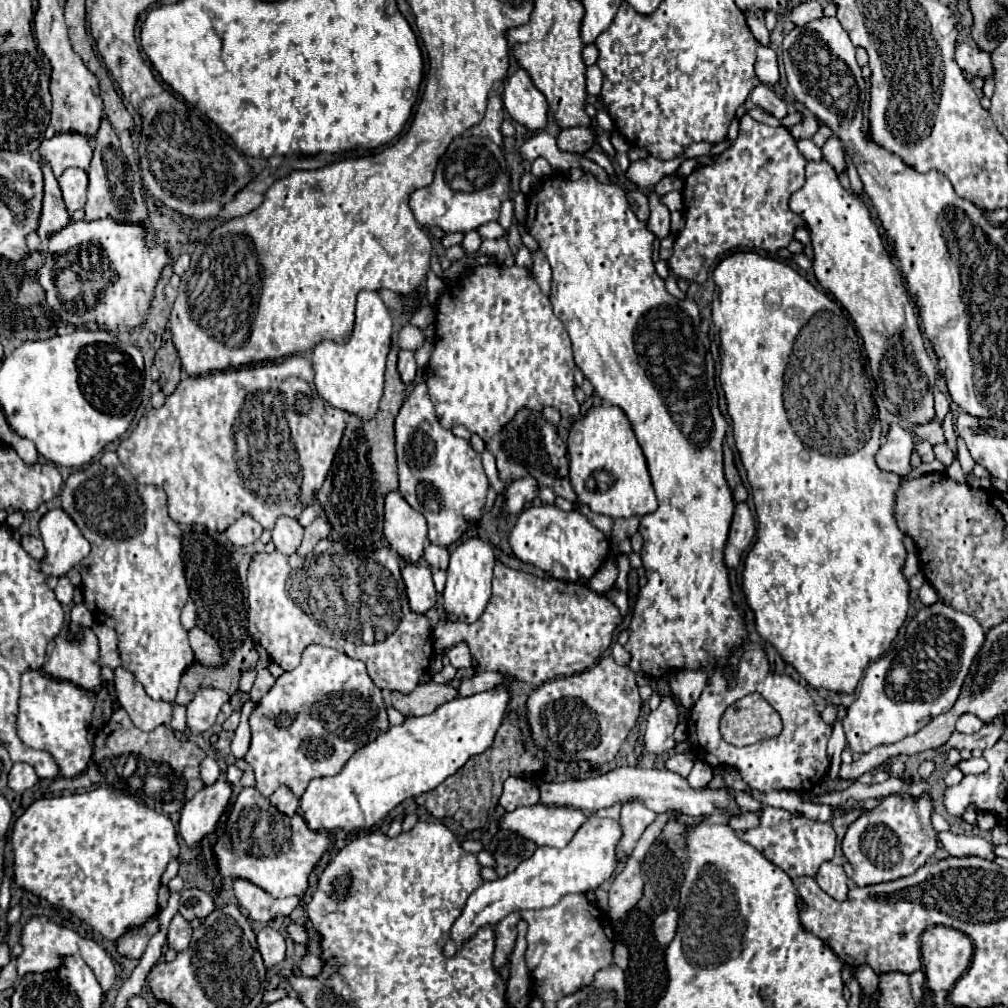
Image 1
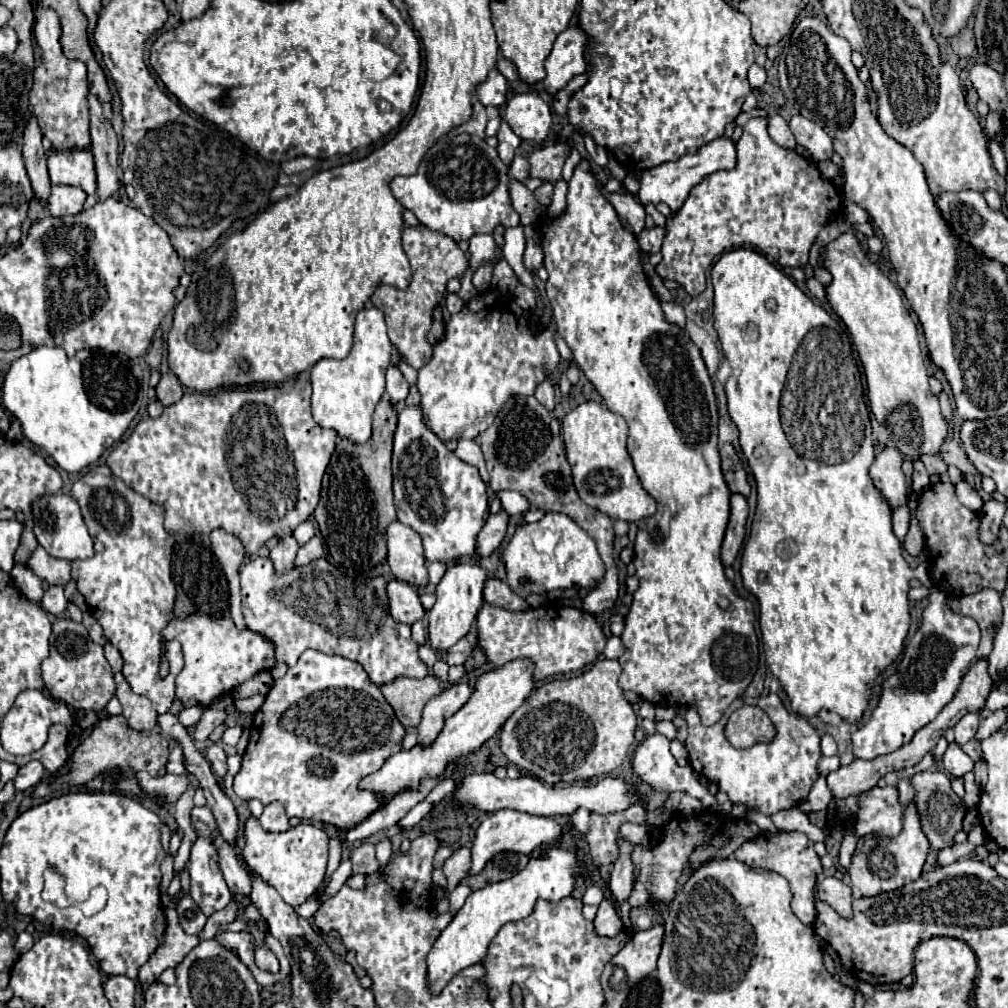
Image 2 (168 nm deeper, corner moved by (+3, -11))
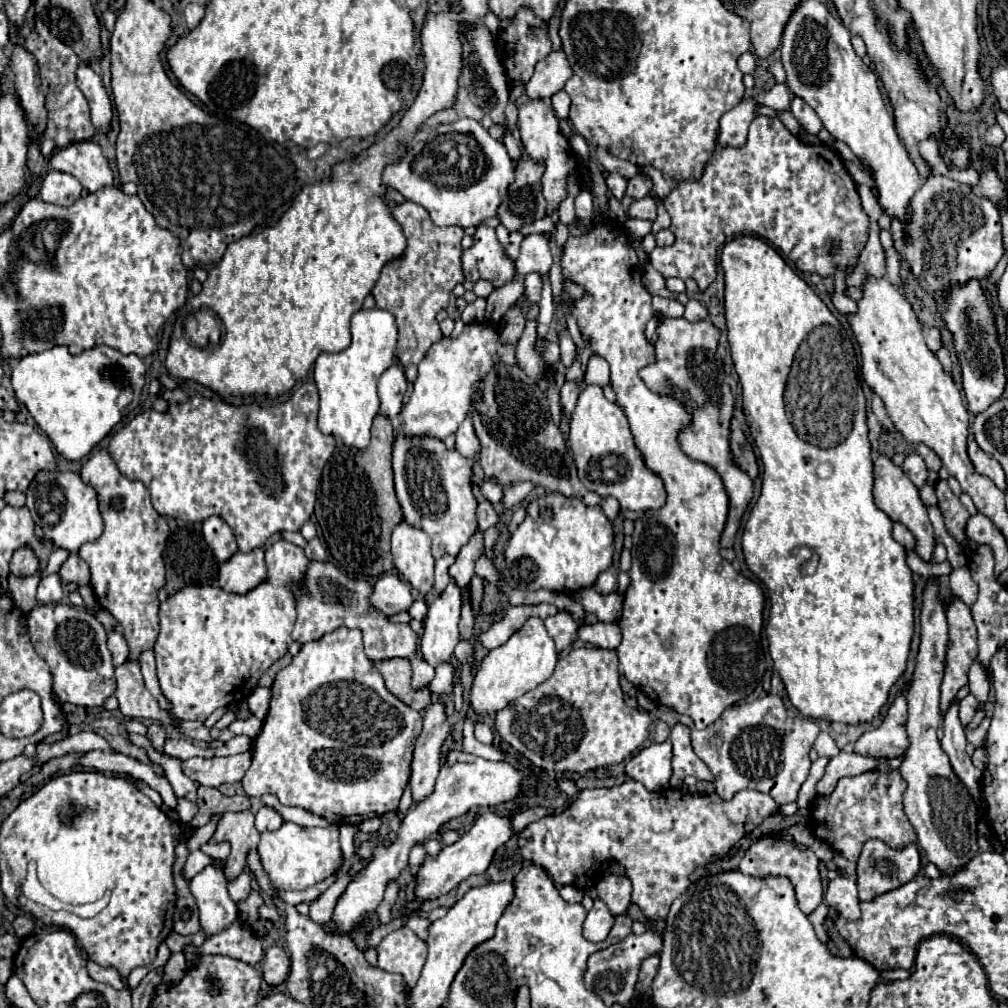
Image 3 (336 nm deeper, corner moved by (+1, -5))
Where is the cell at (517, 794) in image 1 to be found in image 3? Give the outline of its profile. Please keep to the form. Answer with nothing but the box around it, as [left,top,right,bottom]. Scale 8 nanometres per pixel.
[474,721,492,743]

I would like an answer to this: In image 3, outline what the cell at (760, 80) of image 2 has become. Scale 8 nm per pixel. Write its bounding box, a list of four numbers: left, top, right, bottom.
[738,51,756,73]

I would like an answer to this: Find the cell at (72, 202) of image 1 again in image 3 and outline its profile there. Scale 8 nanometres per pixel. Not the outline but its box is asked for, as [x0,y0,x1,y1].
[40,171,82,205]

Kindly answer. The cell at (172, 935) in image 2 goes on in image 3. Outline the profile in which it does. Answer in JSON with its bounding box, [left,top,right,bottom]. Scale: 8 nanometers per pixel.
[86,959,124,989]

